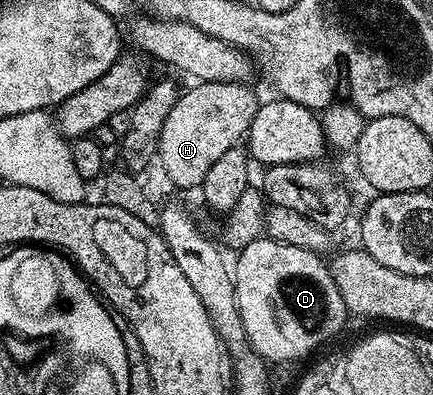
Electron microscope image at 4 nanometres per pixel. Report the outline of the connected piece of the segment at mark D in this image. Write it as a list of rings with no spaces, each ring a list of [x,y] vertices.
[[[262,237],[236,252],[237,267],[233,271],[233,284],[239,317],[243,317],[245,337],[250,347],[262,359],[273,363],[293,363],[305,359],[312,351],[329,343],[345,327],[350,311],[345,307],[343,296],[335,285],[335,277],[329,271],[329,263],[314,251],[299,249],[299,245],[283,245],[279,241]]]

